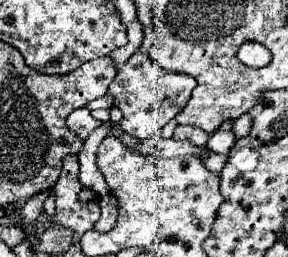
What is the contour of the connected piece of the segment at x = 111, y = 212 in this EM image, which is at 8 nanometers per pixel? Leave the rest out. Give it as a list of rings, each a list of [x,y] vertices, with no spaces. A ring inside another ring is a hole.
[[[107,194],[101,198],[101,218],[99,222],[95,224],[95,230],[97,232],[107,232],[115,226],[115,220],[117,220],[117,214],[119,214],[119,206],[117,206],[117,198],[113,194]]]

